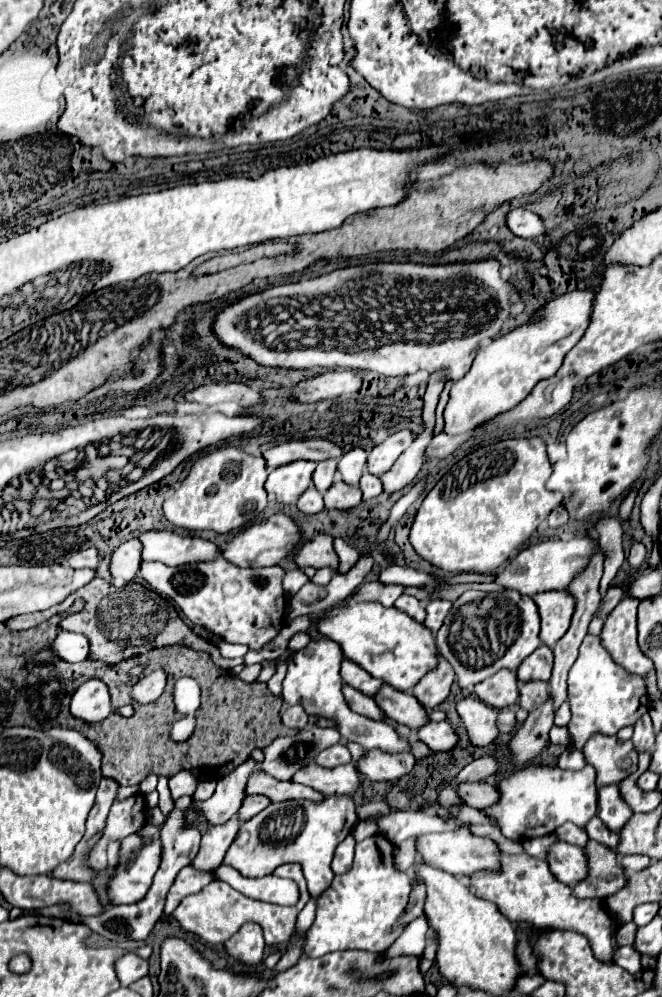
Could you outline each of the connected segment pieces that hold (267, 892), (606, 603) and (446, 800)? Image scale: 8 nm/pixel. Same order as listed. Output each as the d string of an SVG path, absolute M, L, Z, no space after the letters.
M222 864L216 870L216 878L228 882L234 890L242 892L248 898L270 902L270 904L291 906L296 904L299 898L297 884L278 876L266 876L264 880L244 880L236 870Z
M610 586L604 600L602 600L602 614L606 616L622 600L622 596L624 596L624 590L620 586Z
M446 786L446 788L442 790L442 794L438 796L438 800L440 800L440 804L444 804L444 806L450 806L450 804L462 804L462 802L458 800L458 796L456 796L454 786Z

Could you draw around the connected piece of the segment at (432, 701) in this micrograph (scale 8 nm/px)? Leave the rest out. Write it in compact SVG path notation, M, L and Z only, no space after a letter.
M440 658L440 664L412 688L412 694L416 696L416 700L420 700L420 704L426 710L432 710L446 700L452 682L454 682L454 670L446 660Z

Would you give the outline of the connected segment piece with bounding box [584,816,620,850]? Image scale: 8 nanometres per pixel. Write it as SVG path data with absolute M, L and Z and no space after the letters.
M594 816L586 826L584 826L584 830L586 830L586 834L592 838L592 840L596 840L596 842L600 842L600 844L604 844L604 846L608 846L608 848L616 848L616 844L618 844L618 832L610 832L604 824L602 824L602 820L598 818L598 816Z

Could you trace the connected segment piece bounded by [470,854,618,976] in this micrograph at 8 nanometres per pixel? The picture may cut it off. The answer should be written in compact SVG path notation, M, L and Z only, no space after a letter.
M528 854L522 856L500 856L500 872L482 870L470 876L470 888L478 898L490 900L498 906L498 910L514 924L516 928L516 958L520 962L522 976L536 976L538 958L534 954L534 936L520 930L520 924L530 924L536 934L552 932L552 930L568 930L588 938L592 950L600 960L612 960L618 944L616 944L616 926L610 916L600 908L598 900L580 900L574 896L572 888L552 876L546 860L536 860Z

